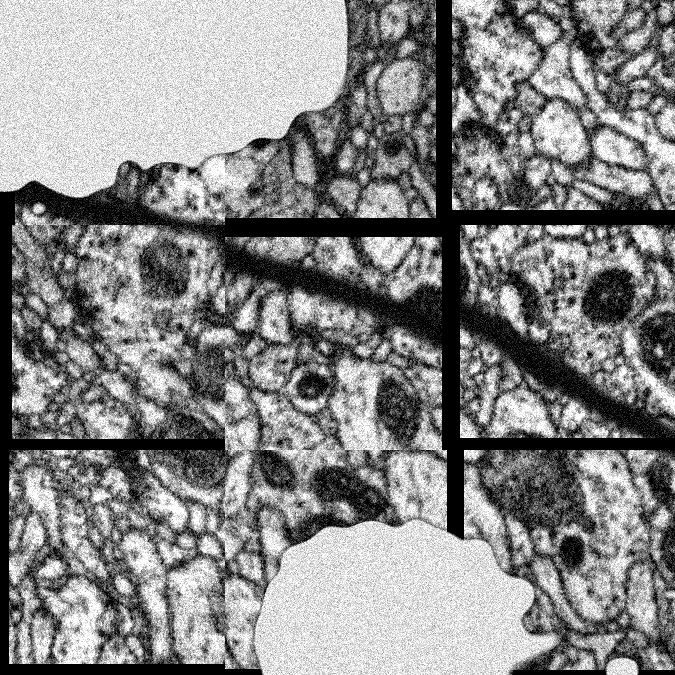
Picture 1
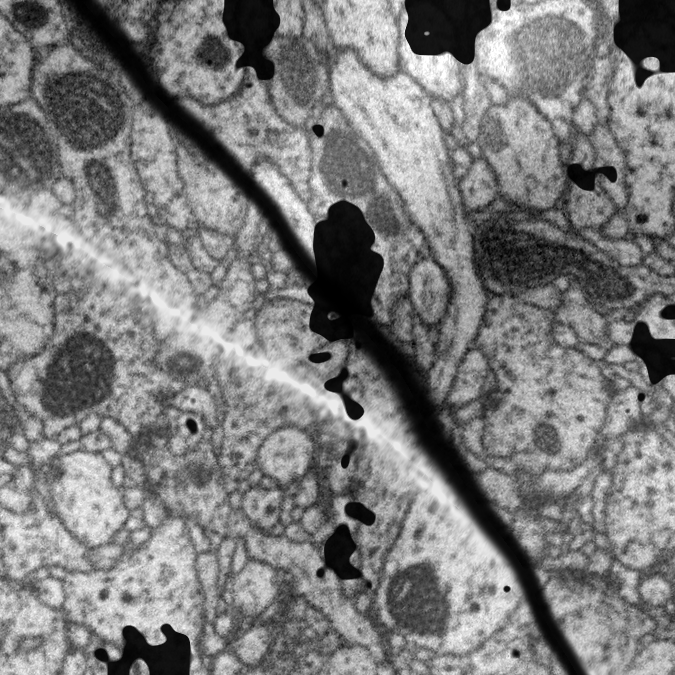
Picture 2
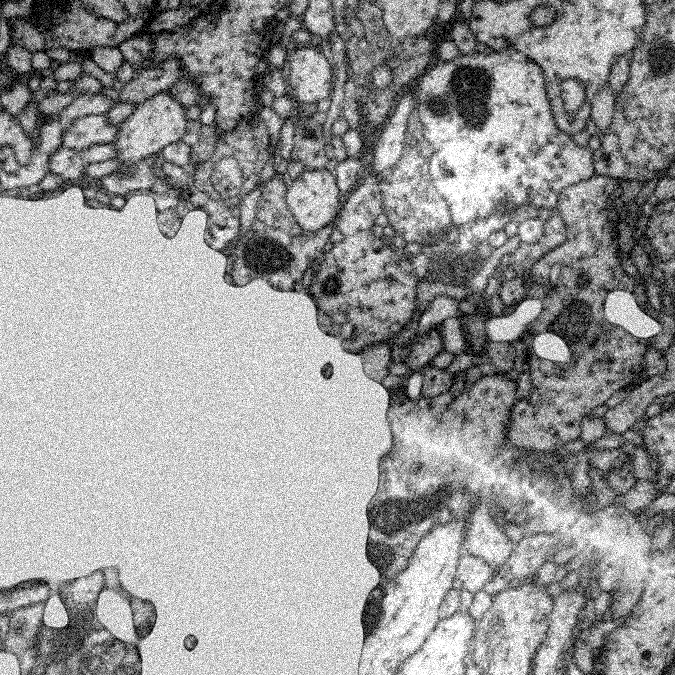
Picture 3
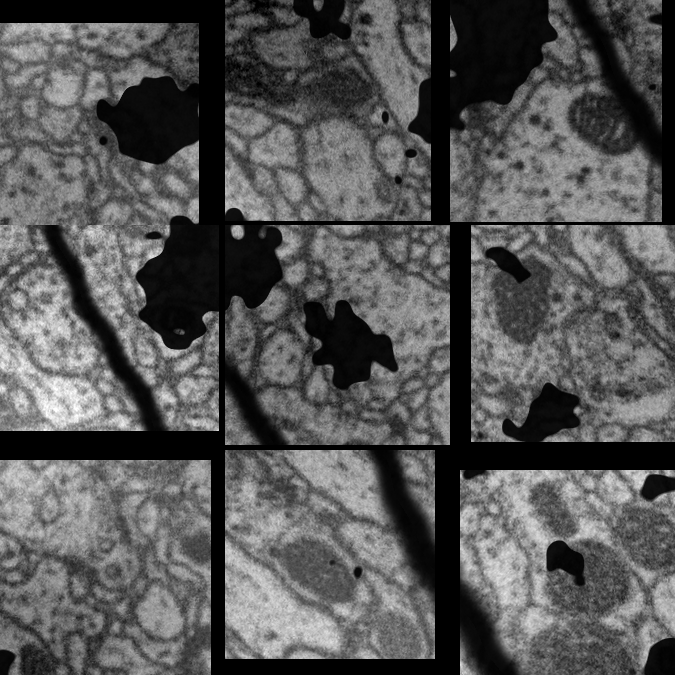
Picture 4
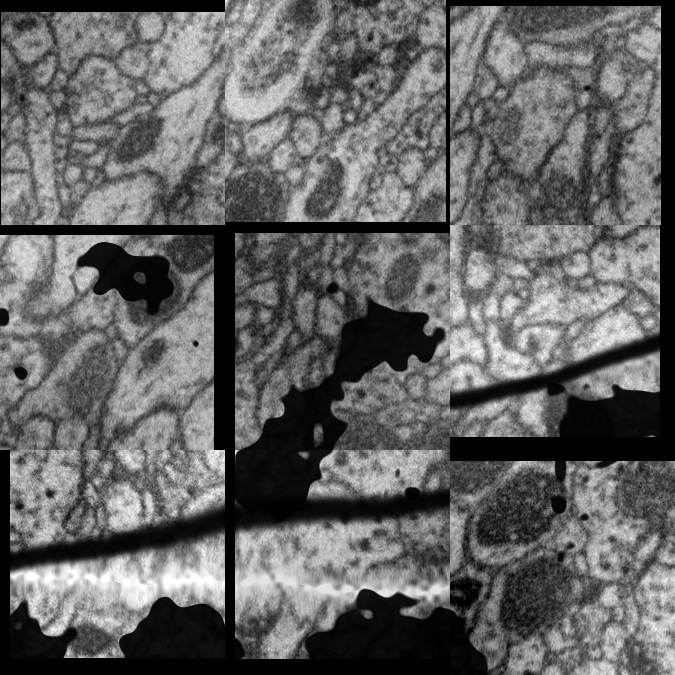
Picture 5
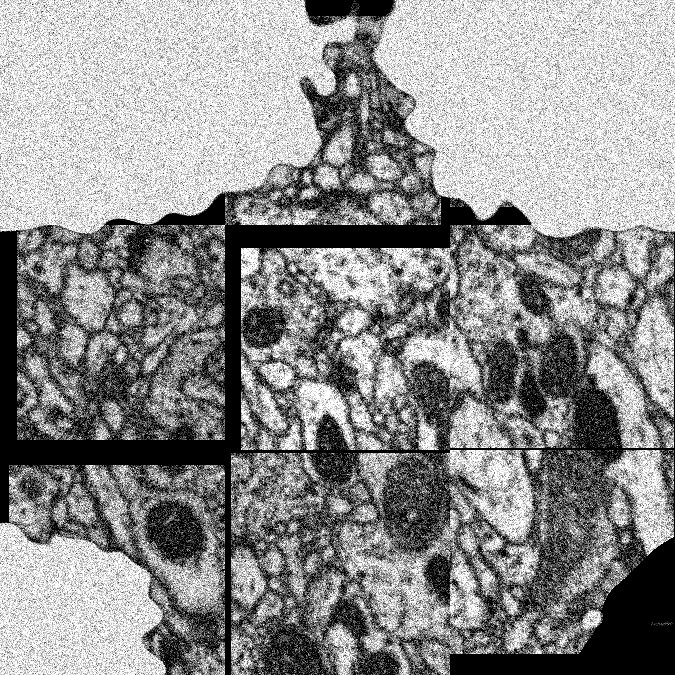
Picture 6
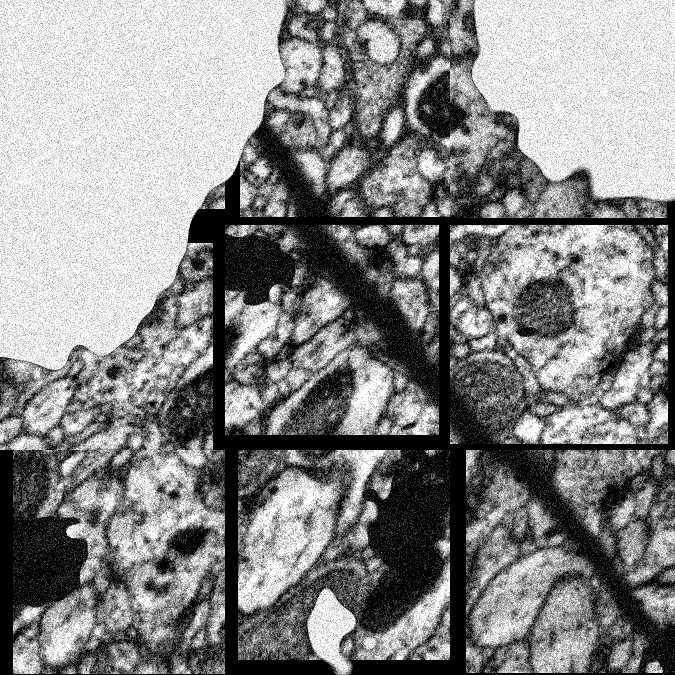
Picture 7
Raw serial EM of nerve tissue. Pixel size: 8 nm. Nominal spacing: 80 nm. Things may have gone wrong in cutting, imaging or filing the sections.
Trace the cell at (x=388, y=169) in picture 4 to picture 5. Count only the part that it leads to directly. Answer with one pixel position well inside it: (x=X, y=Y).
(x=506, y=54)

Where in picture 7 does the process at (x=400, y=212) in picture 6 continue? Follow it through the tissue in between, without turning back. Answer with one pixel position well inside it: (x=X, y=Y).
(x=410, y=297)

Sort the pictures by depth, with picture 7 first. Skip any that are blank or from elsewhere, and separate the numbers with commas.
7, 6, 1, 3, 5, 2, 4

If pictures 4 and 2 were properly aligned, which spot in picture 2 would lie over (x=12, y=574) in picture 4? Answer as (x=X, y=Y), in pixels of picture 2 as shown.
(x=53, y=572)

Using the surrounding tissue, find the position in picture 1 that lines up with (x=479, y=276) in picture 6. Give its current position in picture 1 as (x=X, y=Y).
(x=284, y=431)

